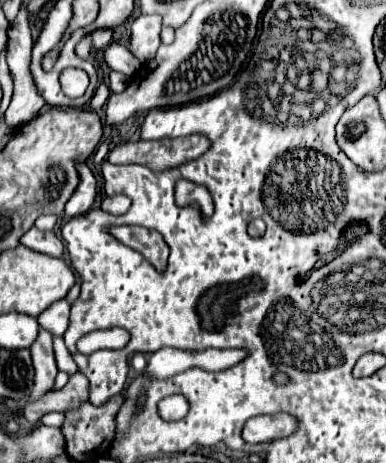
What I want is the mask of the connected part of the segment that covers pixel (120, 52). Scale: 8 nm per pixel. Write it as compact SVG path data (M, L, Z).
M117 42L105 48L105 60L113 70L123 72L129 78L141 68L141 62L123 44L117 44Z

